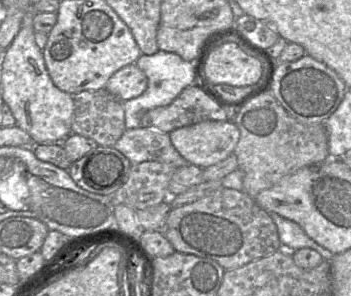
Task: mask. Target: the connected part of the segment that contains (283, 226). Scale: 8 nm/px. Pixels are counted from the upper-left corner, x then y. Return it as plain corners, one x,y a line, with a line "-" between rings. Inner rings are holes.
274,212
268,213
277,226
282,248
295,252
301,248
316,250
324,260
330,261
335,256
328,249
313,241
296,222
288,220

